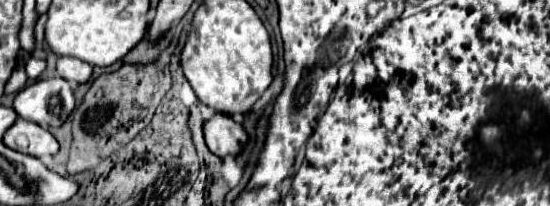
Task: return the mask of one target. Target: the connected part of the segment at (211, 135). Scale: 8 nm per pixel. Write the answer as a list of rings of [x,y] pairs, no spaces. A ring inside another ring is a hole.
[[[214,113],[204,123],[204,137],[208,149],[218,157],[240,153],[242,145],[248,139],[242,123],[238,123],[234,117],[226,113]]]

